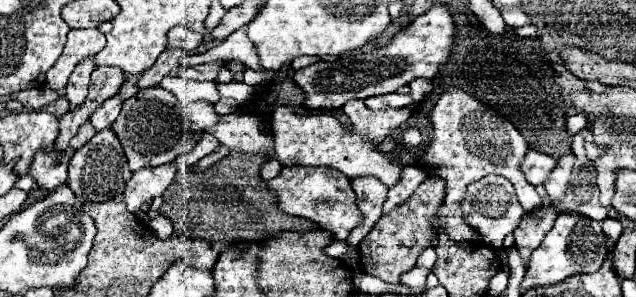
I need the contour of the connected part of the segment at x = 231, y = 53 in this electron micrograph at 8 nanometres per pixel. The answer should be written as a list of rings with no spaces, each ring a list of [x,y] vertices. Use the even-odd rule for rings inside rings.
[[[238,30],[238,32],[230,34],[224,42],[216,44],[216,46],[210,48],[210,50],[186,54],[186,56],[182,58],[182,62],[184,62],[184,64],[190,64],[190,66],[204,64],[204,62],[216,62],[216,60],[224,60],[224,62],[233,60],[254,70],[265,71],[265,69],[260,66],[255,46],[250,40],[246,40],[246,32],[244,32],[244,30]]]

